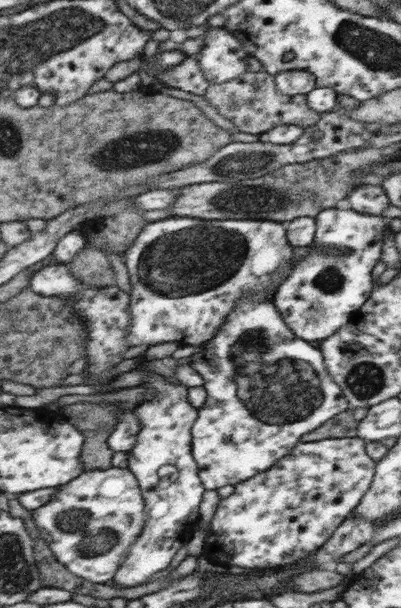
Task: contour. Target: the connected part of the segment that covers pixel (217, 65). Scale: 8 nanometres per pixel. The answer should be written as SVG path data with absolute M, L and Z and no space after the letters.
M224 27L208 30L204 45L198 56L198 65L210 83L228 82L248 70L246 53L242 42Z

